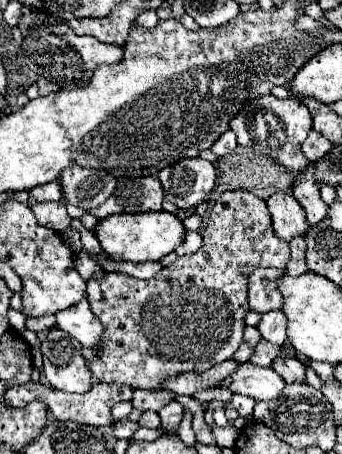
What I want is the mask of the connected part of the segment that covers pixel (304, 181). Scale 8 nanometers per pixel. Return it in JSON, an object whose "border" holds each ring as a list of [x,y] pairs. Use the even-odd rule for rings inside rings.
{"border":[[[310,163],[308,167],[304,167],[298,175],[298,179],[294,181],[294,187],[292,187],[292,195],[294,199],[304,207],[306,215],[308,215],[308,223],[314,225],[318,223],[320,219],[324,219],[326,215],[326,203],[322,201],[320,197],[320,191],[318,191],[318,185],[314,181],[314,163]]]}

